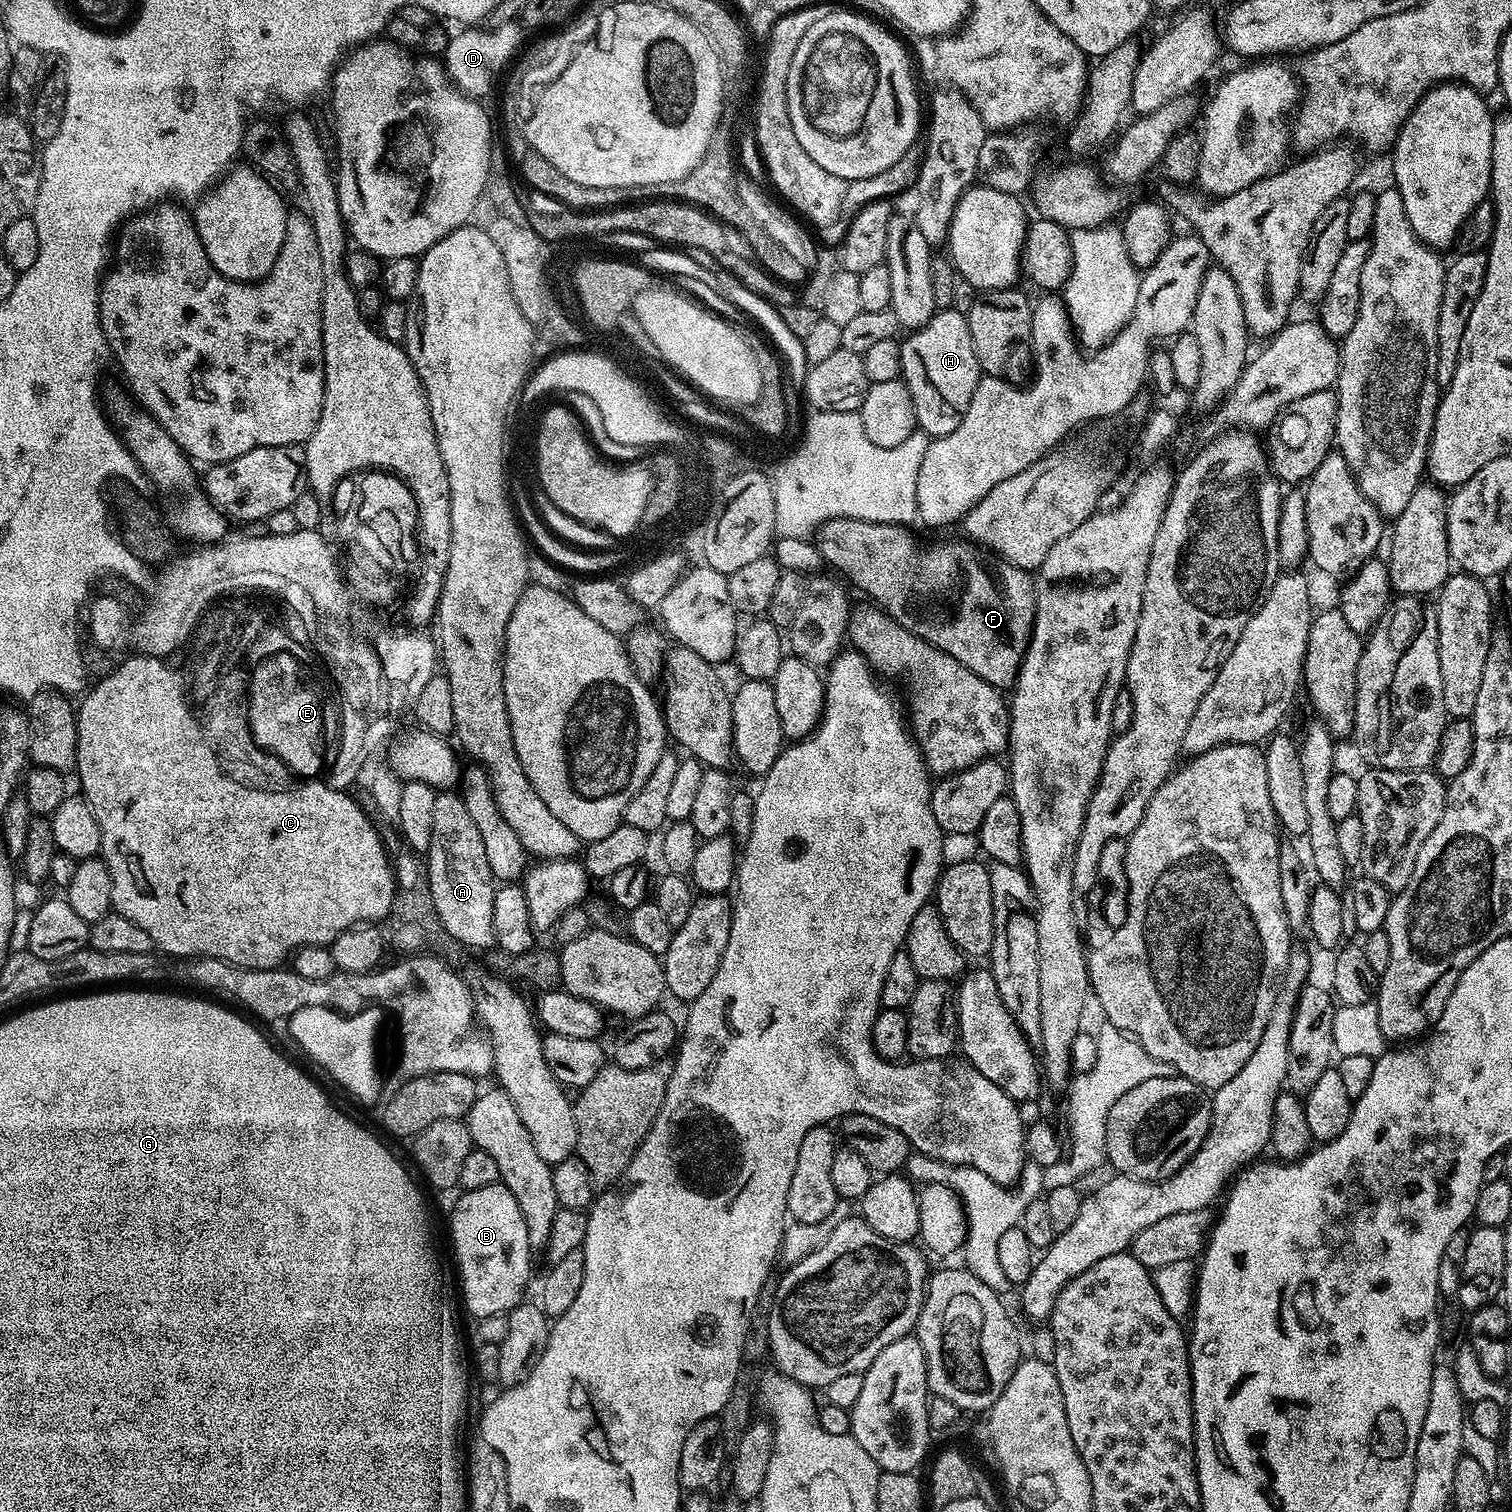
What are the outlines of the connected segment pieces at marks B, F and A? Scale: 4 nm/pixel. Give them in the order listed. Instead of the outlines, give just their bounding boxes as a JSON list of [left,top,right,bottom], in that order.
[[452,1183,534,1318],[818,518,1036,689],[426,790,494,949]]

